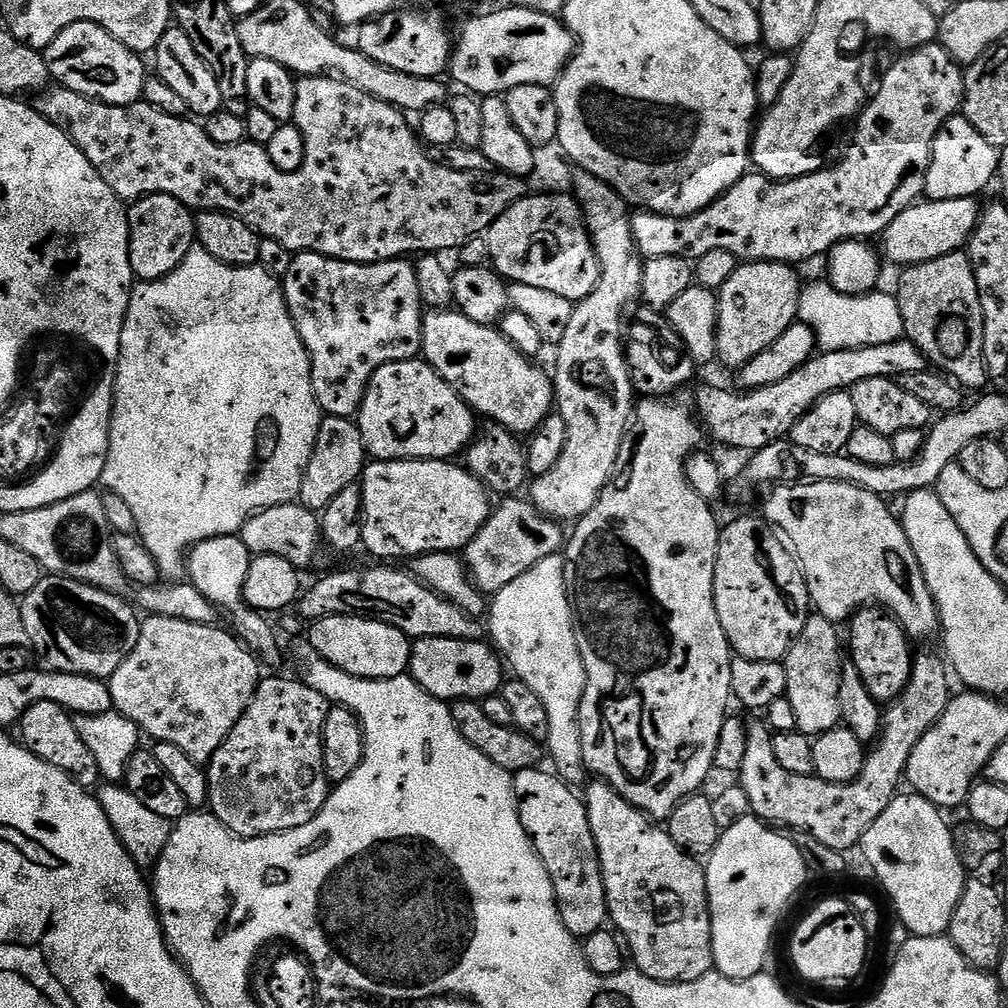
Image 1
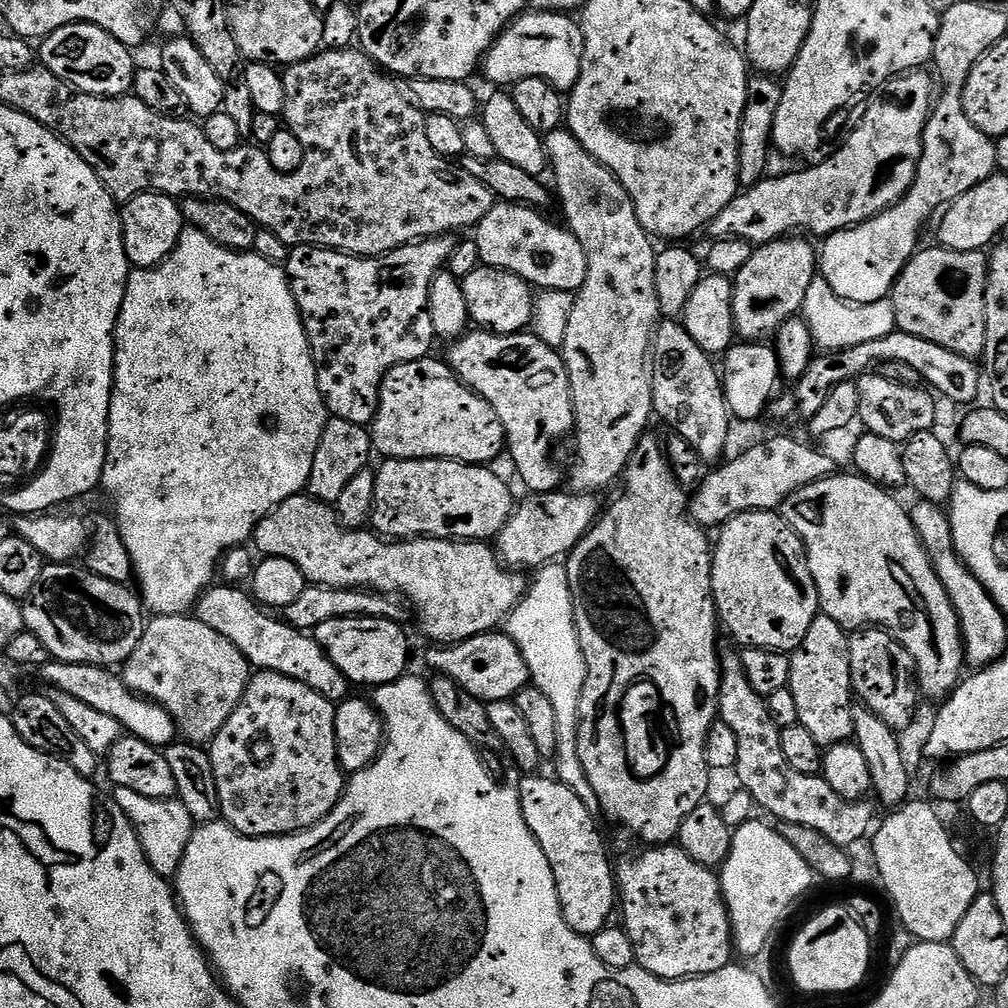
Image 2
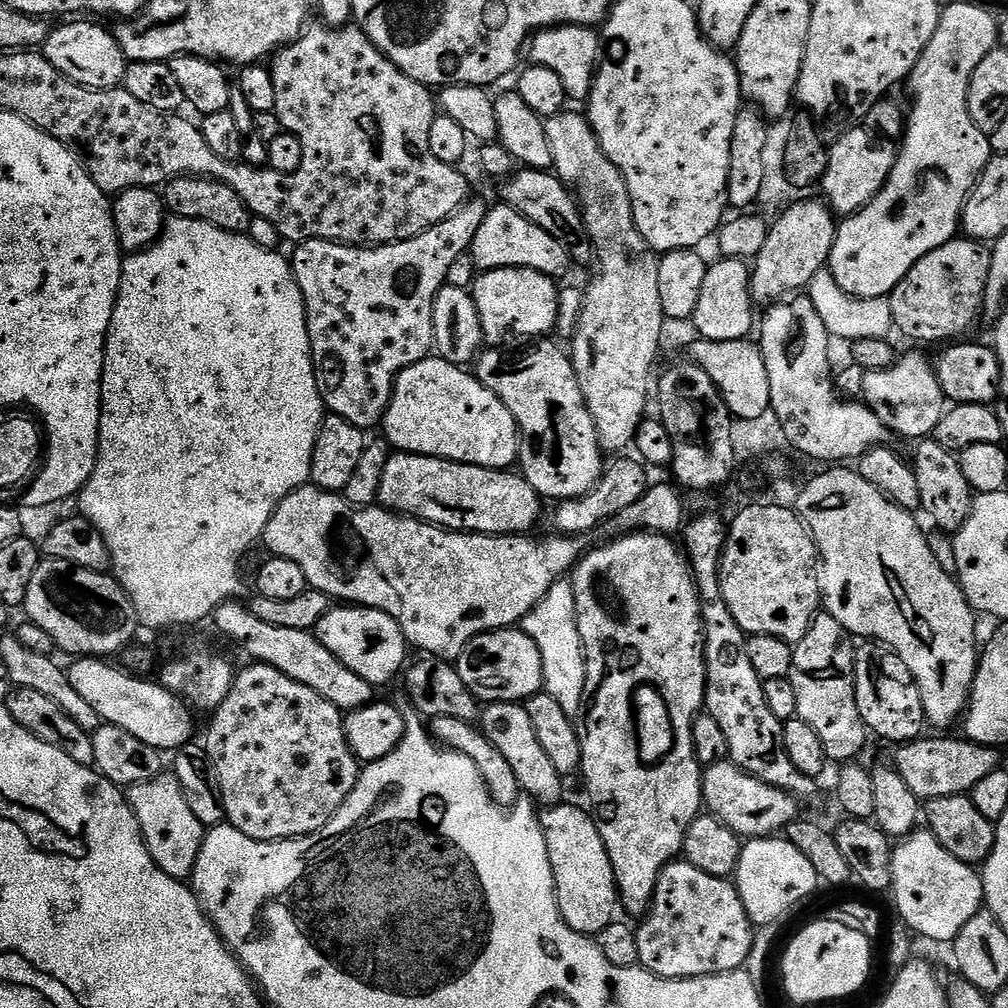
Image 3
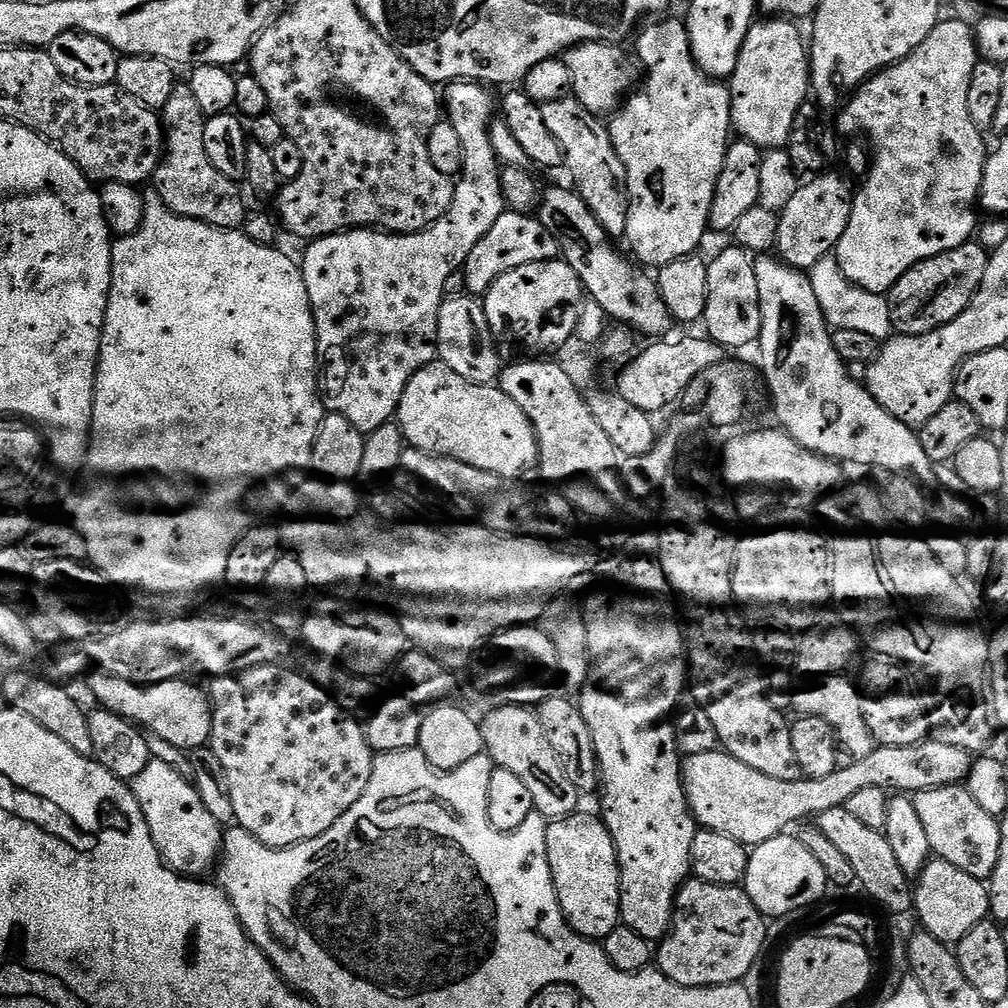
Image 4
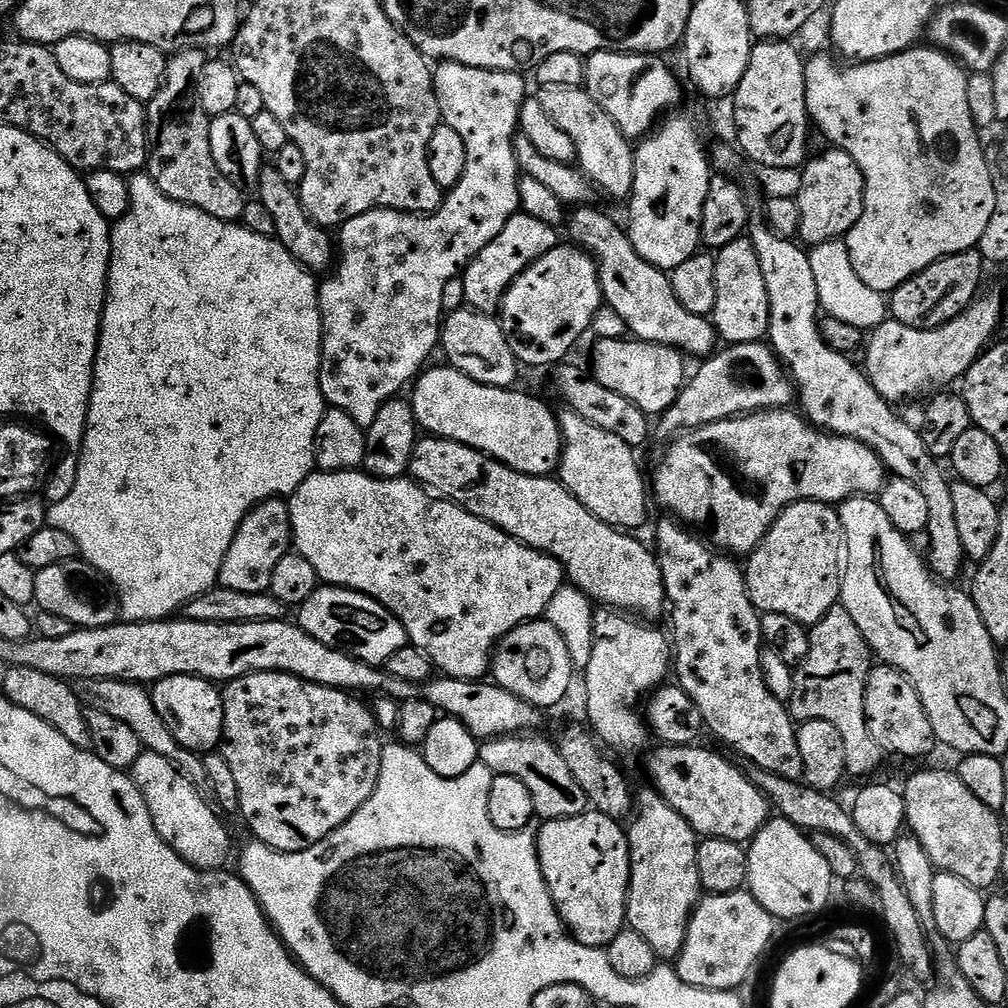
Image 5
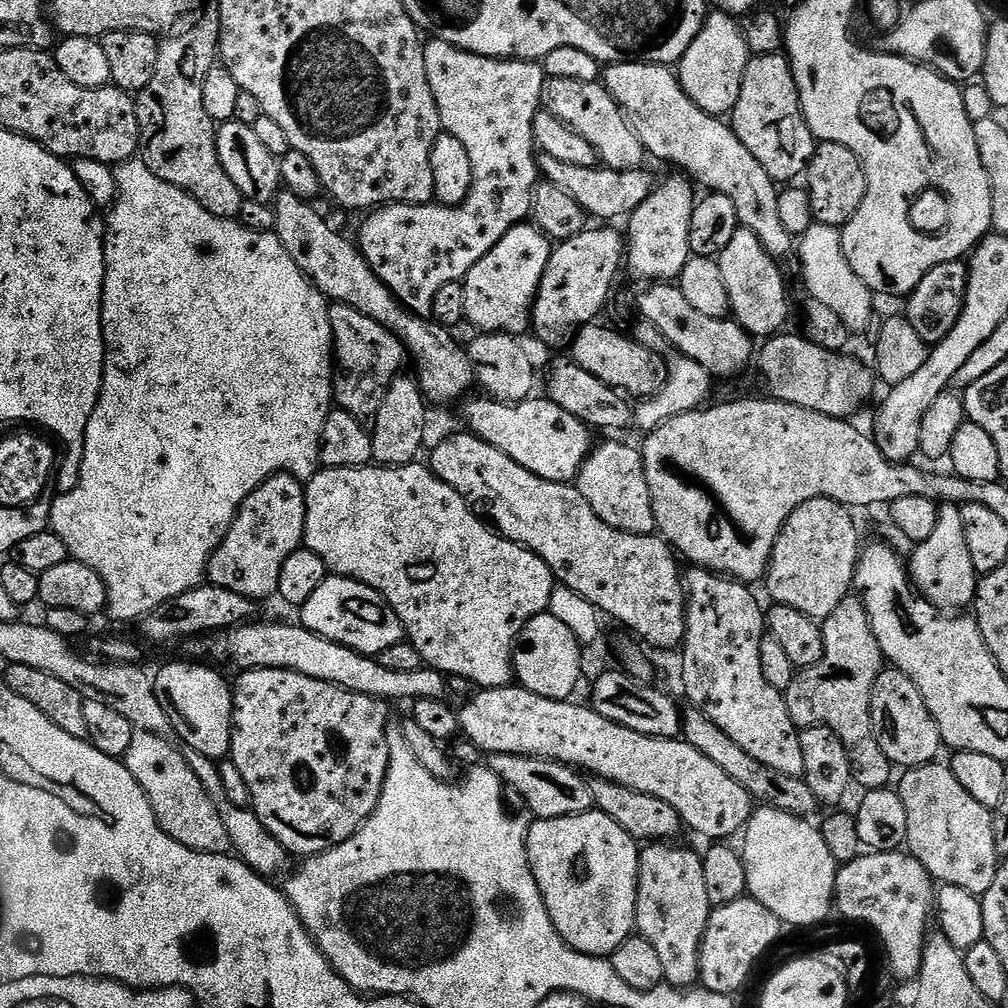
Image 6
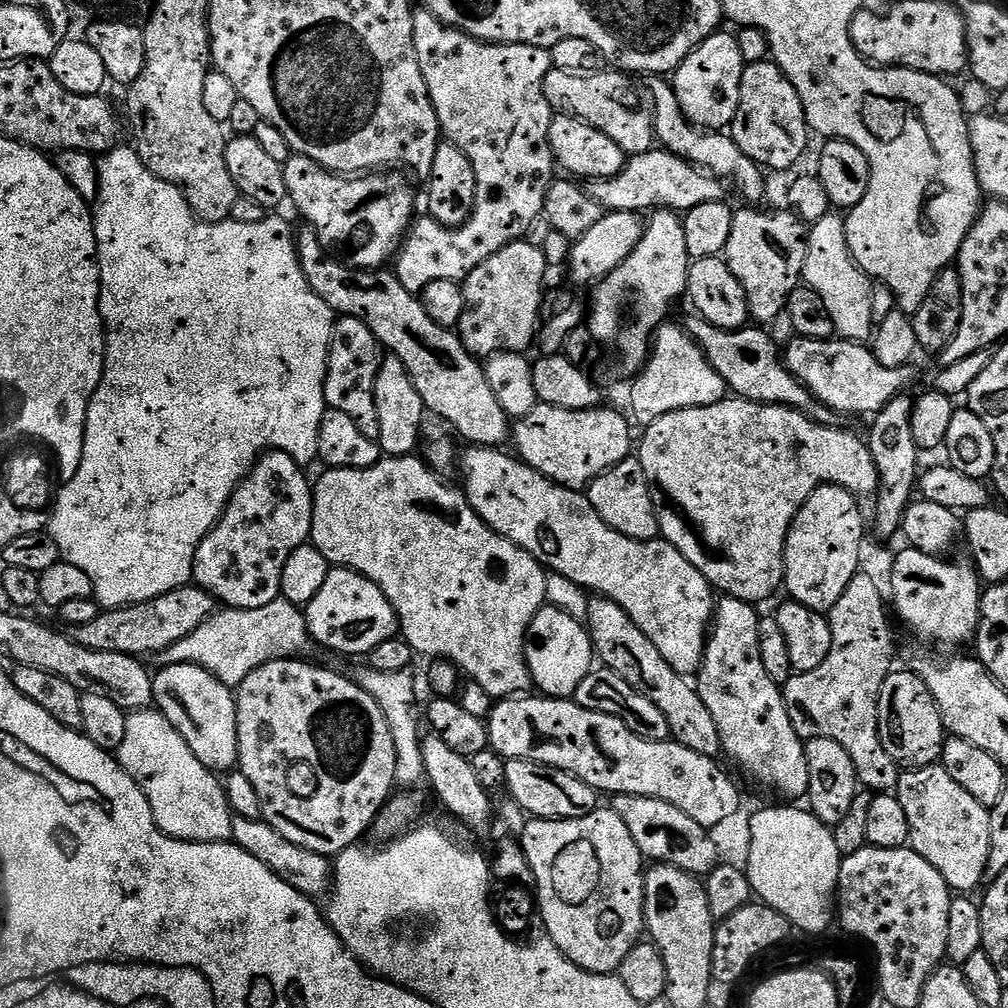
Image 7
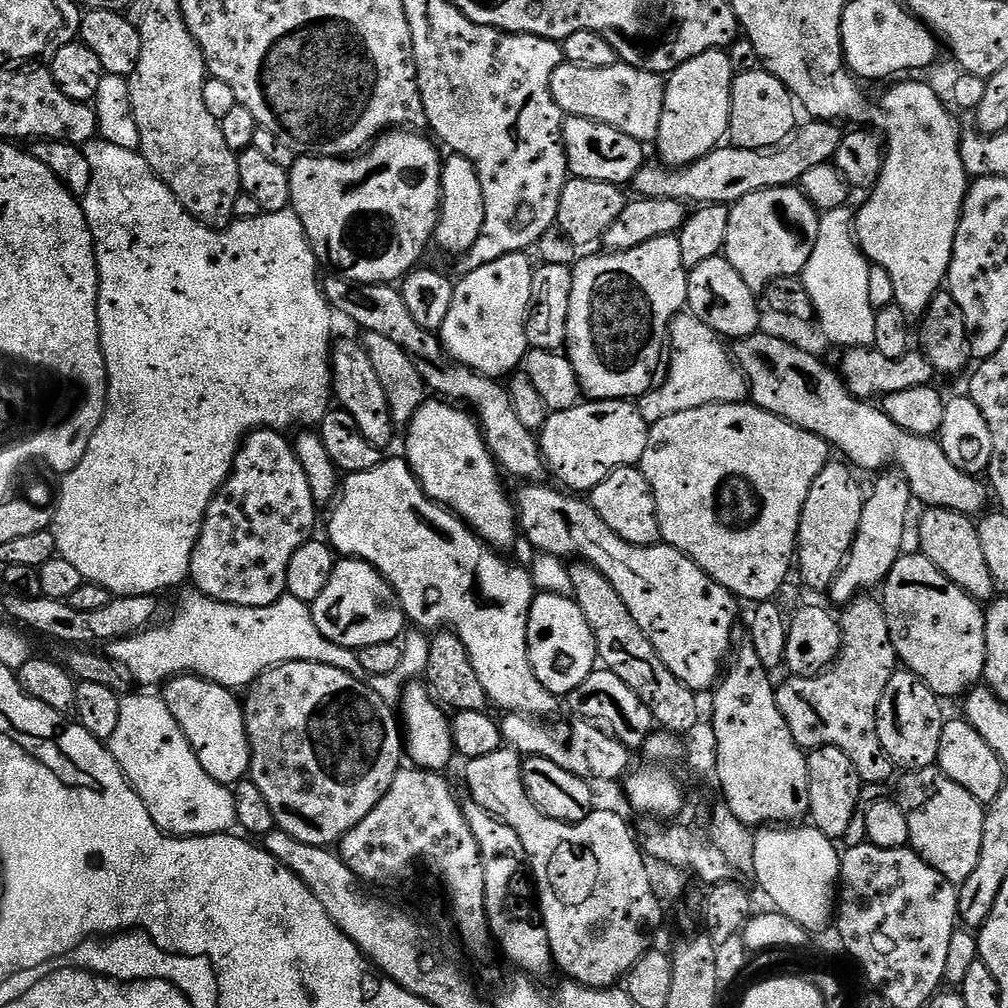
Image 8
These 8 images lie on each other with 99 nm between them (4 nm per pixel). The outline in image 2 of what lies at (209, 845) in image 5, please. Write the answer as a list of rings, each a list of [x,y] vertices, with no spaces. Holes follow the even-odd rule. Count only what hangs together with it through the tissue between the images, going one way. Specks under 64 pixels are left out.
[[[116,788],[114,799],[116,805],[126,814],[126,818],[130,818],[130,822],[138,834],[138,842],[142,842],[142,850],[152,869],[165,878],[175,877],[194,831],[190,810],[186,810],[186,806],[182,806],[182,802],[178,798],[155,800],[145,798],[142,794],[125,788]]]

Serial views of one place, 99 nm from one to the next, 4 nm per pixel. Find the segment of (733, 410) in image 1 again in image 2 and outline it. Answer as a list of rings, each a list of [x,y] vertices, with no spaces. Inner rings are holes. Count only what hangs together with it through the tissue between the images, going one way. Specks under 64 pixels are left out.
[[[897,330],[886,338],[874,338],[874,342],[858,342],[858,346],[850,346],[837,352],[825,351],[817,355],[791,385],[792,389],[785,396],[777,395],[771,401],[770,416],[772,412],[774,419],[788,420],[797,412],[804,418],[811,418],[825,405],[832,389],[838,387],[840,383],[859,380],[861,376],[871,373],[874,366],[884,362],[902,362],[911,369],[918,370],[921,381],[929,389],[935,390],[941,397],[944,395],[946,399],[953,400],[956,404],[971,405],[973,403],[971,400],[980,392],[982,368],[976,360],[966,358],[962,354],[954,354],[942,346],[934,346],[934,342],[926,342],[926,338],[914,338],[914,334]]]

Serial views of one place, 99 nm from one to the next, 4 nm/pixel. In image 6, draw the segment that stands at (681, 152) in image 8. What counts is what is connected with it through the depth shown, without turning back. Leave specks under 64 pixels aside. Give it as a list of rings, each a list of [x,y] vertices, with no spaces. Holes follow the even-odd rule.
[[[719,10],[713,11],[704,21],[698,38],[690,42],[690,50],[686,50],[686,54],[680,59],[678,75],[682,90],[688,95],[690,102],[706,110],[706,114],[727,117],[738,102],[749,59],[750,53],[737,17]]]

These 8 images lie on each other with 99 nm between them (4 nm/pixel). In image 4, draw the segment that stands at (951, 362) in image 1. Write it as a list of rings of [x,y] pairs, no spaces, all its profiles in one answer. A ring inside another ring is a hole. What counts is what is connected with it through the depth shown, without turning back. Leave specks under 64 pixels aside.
[[[969,242],[954,250],[946,250],[934,258],[918,262],[887,293],[893,329],[902,336],[917,336],[938,330],[970,306],[982,274],[986,274],[990,252],[979,242]]]

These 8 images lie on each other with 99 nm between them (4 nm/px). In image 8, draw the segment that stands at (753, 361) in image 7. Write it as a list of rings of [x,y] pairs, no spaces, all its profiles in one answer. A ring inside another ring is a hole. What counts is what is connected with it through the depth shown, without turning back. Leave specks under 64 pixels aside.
[[[761,330],[748,336],[745,340],[737,340],[731,345],[731,355],[748,382],[751,403],[756,407],[798,426],[802,430],[810,430],[810,434],[818,434],[833,449],[841,452],[843,459],[857,469],[865,468],[868,472],[879,473],[895,466],[906,478],[913,497],[921,500],[921,505],[929,508],[949,508],[967,516],[975,517],[976,512],[983,513],[985,485],[979,479],[954,466],[950,458],[942,450],[939,439],[930,436],[915,436],[902,426],[898,426],[885,414],[883,407],[867,400],[860,400],[849,392],[841,380],[839,371],[828,364],[823,364],[816,356],[811,356],[804,348],[795,348],[788,340],[780,336],[771,336],[767,330]]]

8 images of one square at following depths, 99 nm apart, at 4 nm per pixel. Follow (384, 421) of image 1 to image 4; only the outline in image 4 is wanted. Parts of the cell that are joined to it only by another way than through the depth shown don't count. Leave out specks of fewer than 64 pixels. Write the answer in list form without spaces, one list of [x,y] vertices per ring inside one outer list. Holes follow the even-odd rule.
[[[433,362],[425,368],[419,368],[414,378],[410,378],[394,420],[400,425],[404,439],[411,447],[438,456],[449,456],[478,470],[486,470],[499,476],[519,477],[519,472],[524,472],[527,468],[535,469],[540,458],[536,430],[522,406],[518,406],[518,402],[514,402],[510,394],[503,392],[499,386],[467,381],[443,362]]]

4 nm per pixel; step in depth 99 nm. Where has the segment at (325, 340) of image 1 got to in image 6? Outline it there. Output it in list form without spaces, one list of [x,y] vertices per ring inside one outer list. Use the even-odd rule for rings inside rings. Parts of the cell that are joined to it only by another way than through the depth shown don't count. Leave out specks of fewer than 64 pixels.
[[[429,39],[427,43],[424,44],[424,57],[426,58],[426,78],[430,78],[430,90],[434,94],[434,102],[438,106],[441,129],[443,129],[447,135],[458,138],[458,142],[462,142],[462,146],[466,146],[466,150],[470,154],[470,166],[472,167],[470,194],[457,208],[445,208],[443,204],[435,202],[431,204],[421,204],[419,206],[386,204],[377,207],[365,215],[368,217],[365,218],[364,225],[360,228],[358,247],[365,261],[372,267],[374,274],[382,280],[397,299],[399,299],[409,311],[413,312],[414,315],[428,318],[431,317],[432,314],[434,294],[438,294],[438,290],[442,290],[442,286],[446,286],[455,280],[463,281],[464,275],[466,275],[495,244],[502,242],[502,238],[511,228],[523,224],[529,219],[532,210],[532,190],[538,183],[538,149],[536,147],[536,139],[534,138],[534,118],[542,111],[542,86],[544,85],[546,77],[543,67],[535,60],[495,60],[489,56],[467,52],[458,46],[450,46],[450,42],[442,42],[441,40]],[[333,303],[328,309],[328,321],[332,327],[330,360],[334,367],[330,379],[335,407],[361,422],[371,421],[386,390],[401,375],[400,367],[406,364],[404,345],[387,329],[346,304]]]

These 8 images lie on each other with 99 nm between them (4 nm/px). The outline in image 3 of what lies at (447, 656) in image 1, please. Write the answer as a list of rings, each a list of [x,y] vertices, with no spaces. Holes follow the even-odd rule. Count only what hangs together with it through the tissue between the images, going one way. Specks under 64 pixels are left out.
[[[516,626],[497,628],[495,632],[483,632],[480,636],[475,636],[454,663],[458,678],[462,678],[462,682],[466,682],[476,699],[485,705],[523,702],[538,695],[544,686],[542,654],[538,654],[534,638],[530,638]]]

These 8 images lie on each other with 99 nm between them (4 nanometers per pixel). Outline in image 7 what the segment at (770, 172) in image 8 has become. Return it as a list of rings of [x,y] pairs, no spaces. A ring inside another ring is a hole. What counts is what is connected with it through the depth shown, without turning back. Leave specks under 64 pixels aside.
[[[660,146],[653,147],[646,154],[627,157],[624,169],[618,174],[610,178],[587,181],[586,187],[588,193],[607,211],[641,214],[648,214],[653,210],[671,210],[683,214],[694,206],[702,206],[702,202],[724,200],[726,196],[726,184],[720,177],[696,167],[690,161]]]

